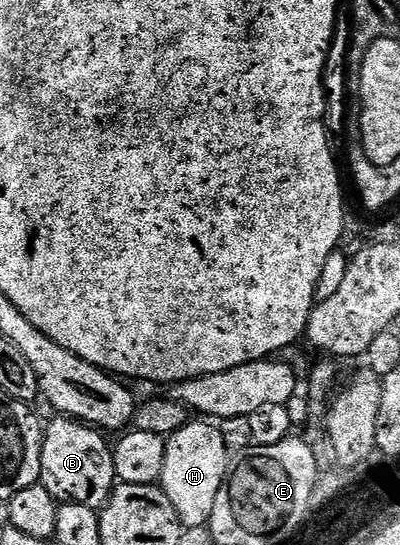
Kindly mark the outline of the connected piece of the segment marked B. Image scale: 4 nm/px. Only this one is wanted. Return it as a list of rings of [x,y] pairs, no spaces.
[[[52,418],[42,432],[40,441],[40,478],[38,483],[46,486],[50,494],[58,502],[65,504],[77,504],[78,506],[90,506],[101,509],[104,503],[112,497],[112,489],[116,487],[116,471],[114,470],[114,458],[110,444],[104,441],[105,433],[89,425],[80,423],[71,418]]]

